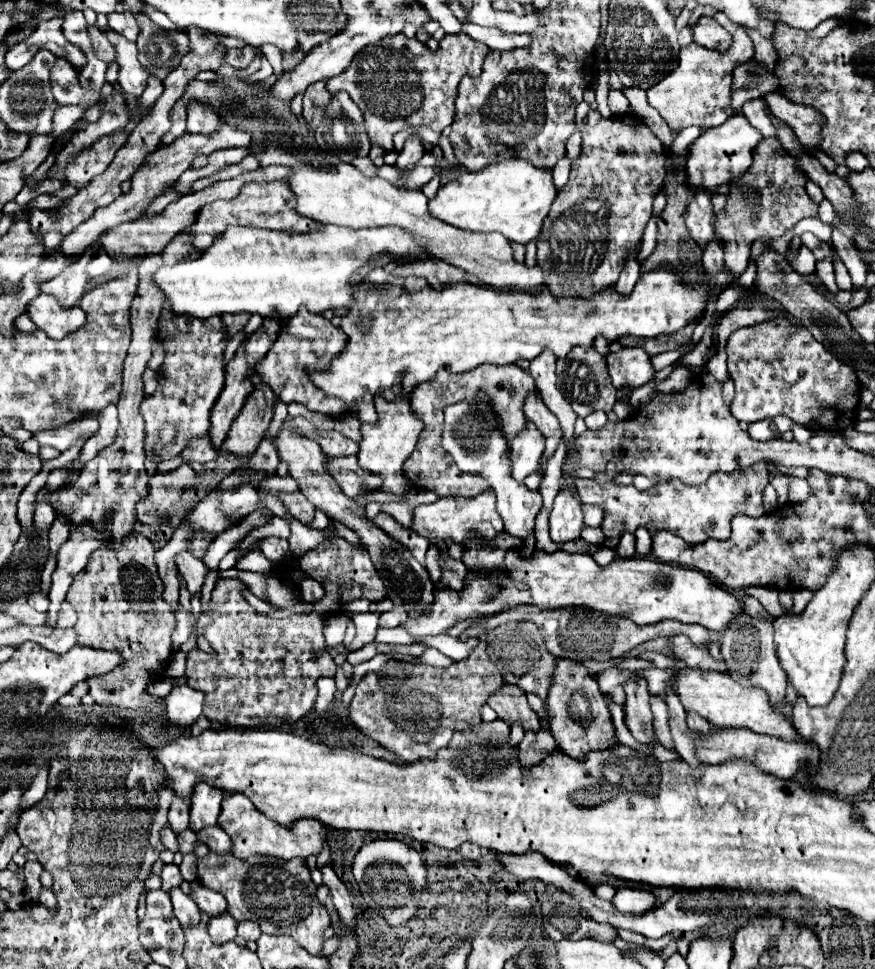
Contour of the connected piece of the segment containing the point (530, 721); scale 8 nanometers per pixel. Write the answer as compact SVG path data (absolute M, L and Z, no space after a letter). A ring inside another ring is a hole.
M502 684L494 694L488 696L488 706L508 724L522 722L524 730L538 730L538 716L526 702L526 692L516 684Z

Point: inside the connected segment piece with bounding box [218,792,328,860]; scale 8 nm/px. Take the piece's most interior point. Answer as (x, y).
(252, 834)

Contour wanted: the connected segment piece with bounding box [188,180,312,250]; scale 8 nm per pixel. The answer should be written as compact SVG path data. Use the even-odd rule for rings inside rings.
M274 180L274 182L250 182L240 190L240 196L236 200L218 200L200 210L200 216L196 218L196 224L188 228L190 234L194 234L194 246L200 250L212 246L216 238L220 238L228 226L254 226L254 228L268 228L268 230L282 230L282 232L306 232L312 228L312 220L308 216L302 216L296 210L296 196L290 190L286 180ZM272 194L290 194L290 196L272 196Z

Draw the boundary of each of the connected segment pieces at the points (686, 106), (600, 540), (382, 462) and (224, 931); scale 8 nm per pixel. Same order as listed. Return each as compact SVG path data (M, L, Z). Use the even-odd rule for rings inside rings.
M738 28L734 32L734 42L726 50L704 48L692 42L690 46L682 48L678 68L672 70L658 84L648 88L648 102L660 112L664 122L674 130L682 130L686 126L700 126L700 128L718 126L734 114L730 108L732 72L738 64L752 60L752 56L754 44L744 28Z
M584 526L580 536L582 536L582 540L586 540L588 544L604 544L604 540L606 540L602 528L590 528L590 526Z
M400 380L394 384L392 390L380 392L376 396L376 410L378 410L378 422L376 424L364 424L362 426L362 442L360 442L360 452L358 460L360 466L384 476L384 492L392 494L406 494L412 484L404 476L404 460L412 454L418 434L424 428L424 422L412 412L410 408L410 392L402 392Z
M226 912L224 916L216 916L208 922L208 934L214 944L226 944L236 938L236 920Z

